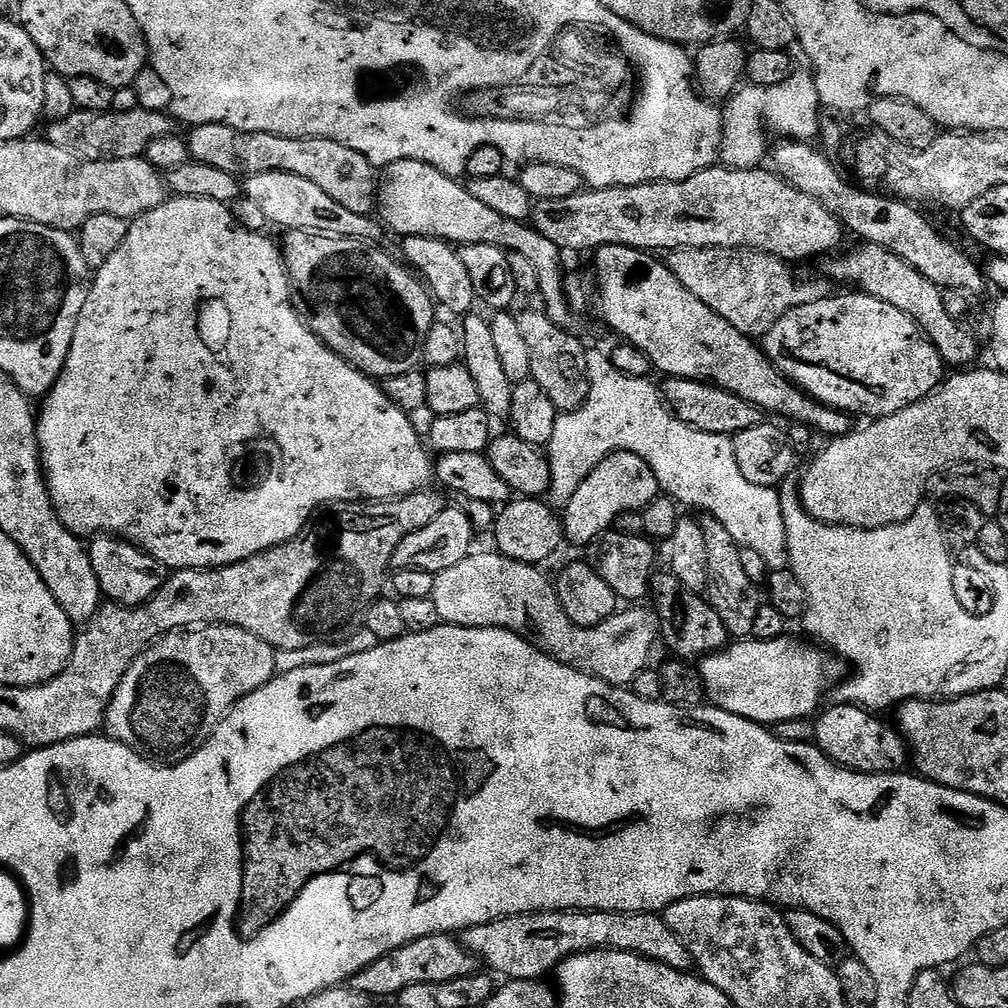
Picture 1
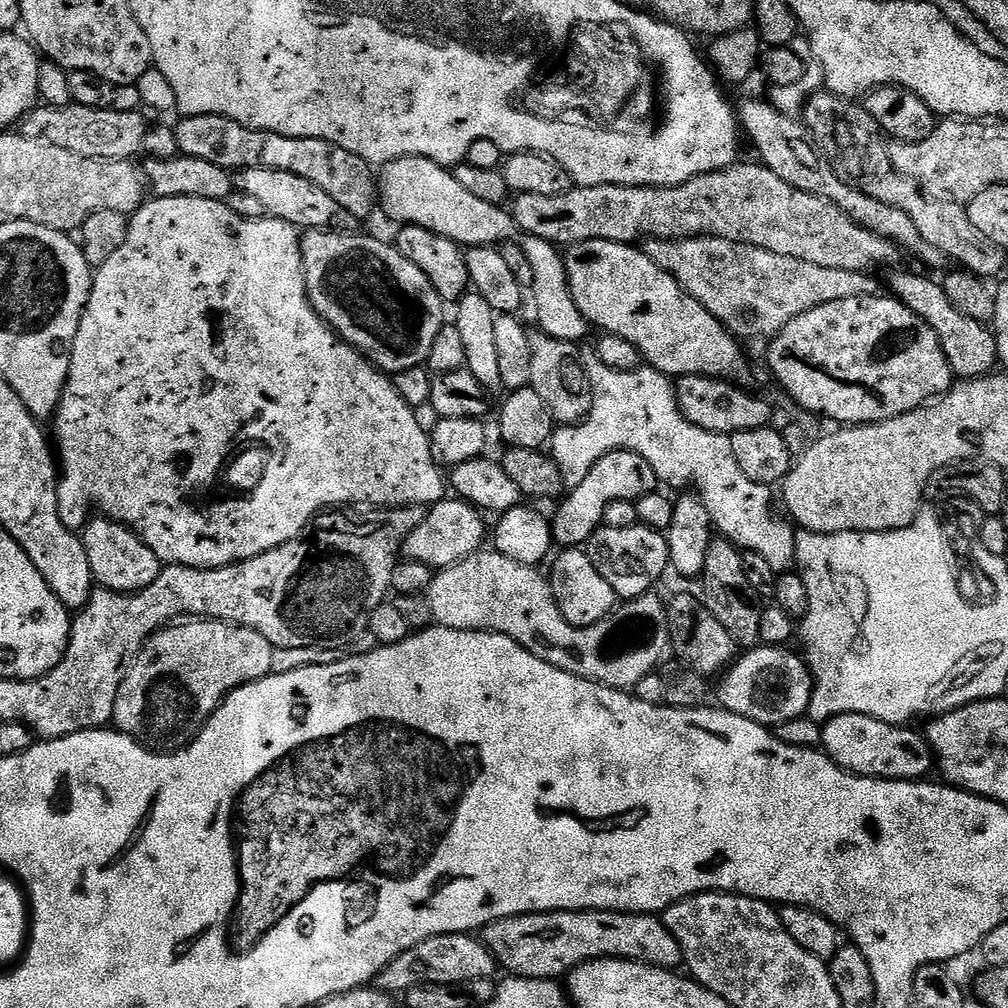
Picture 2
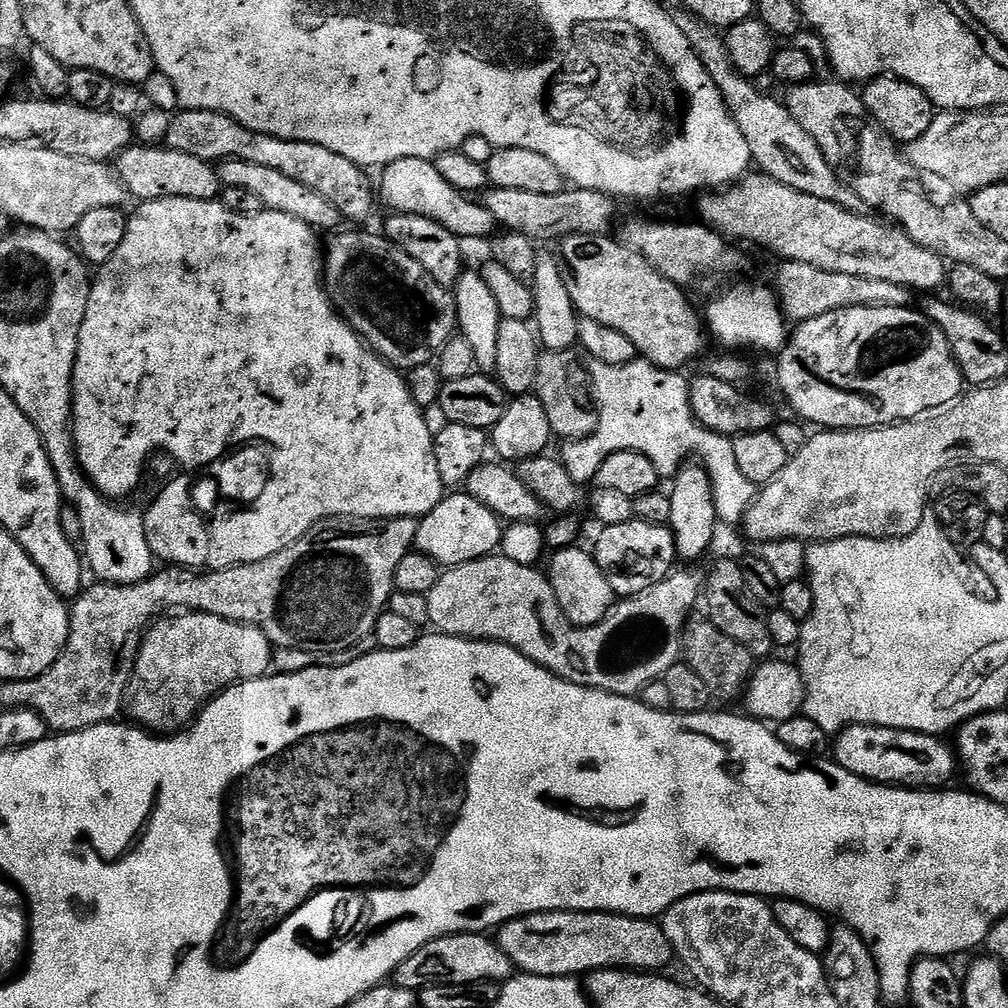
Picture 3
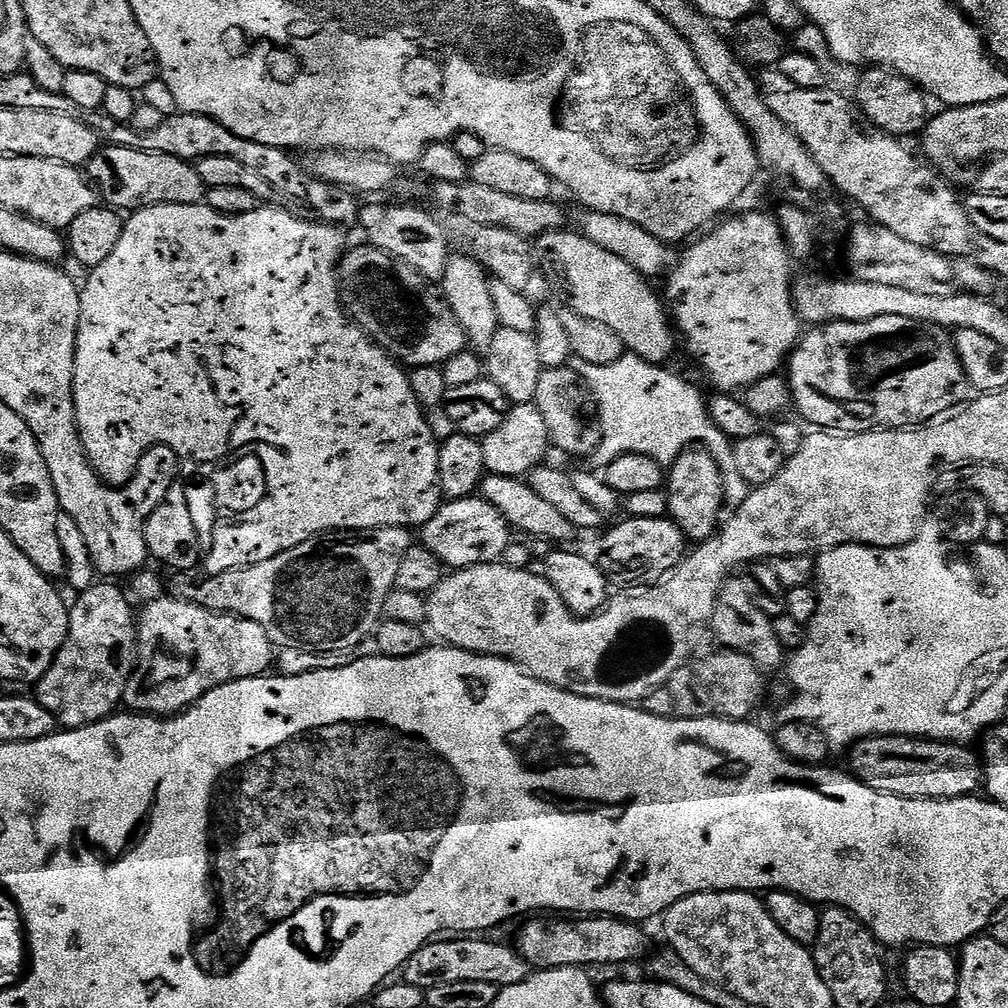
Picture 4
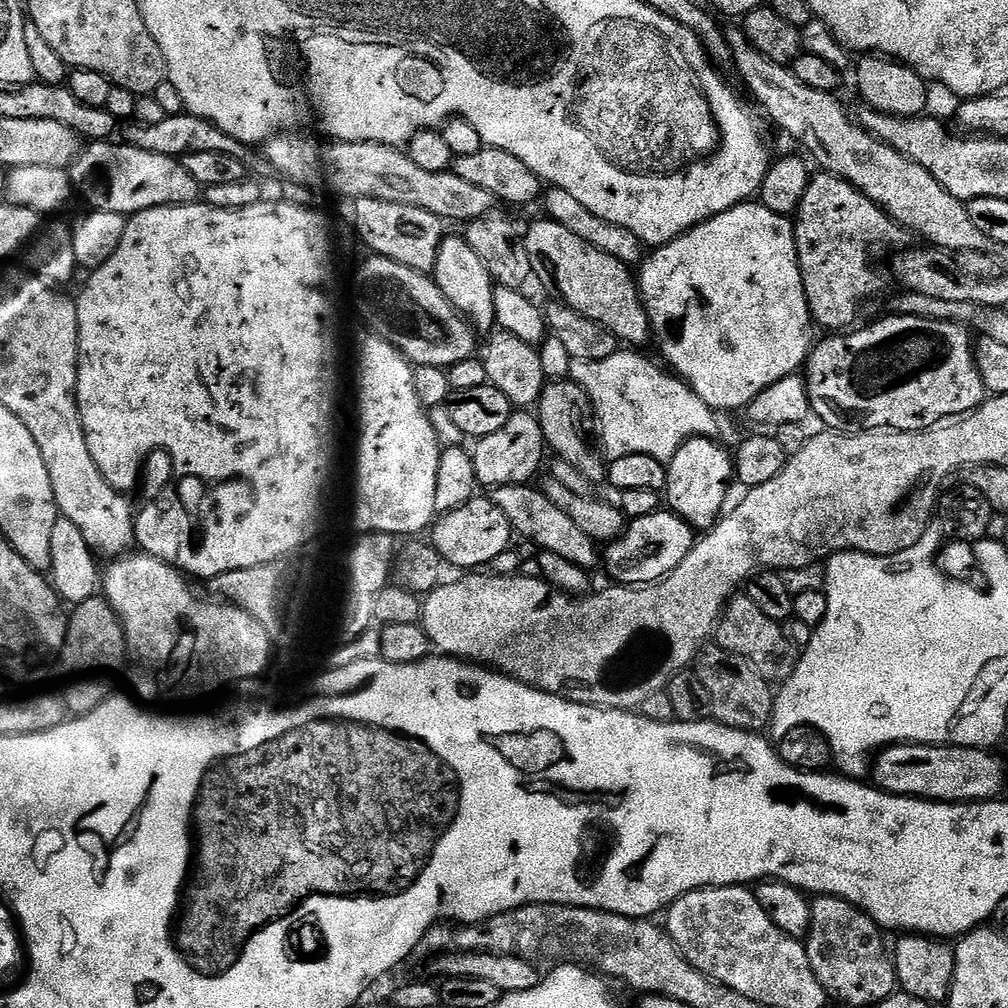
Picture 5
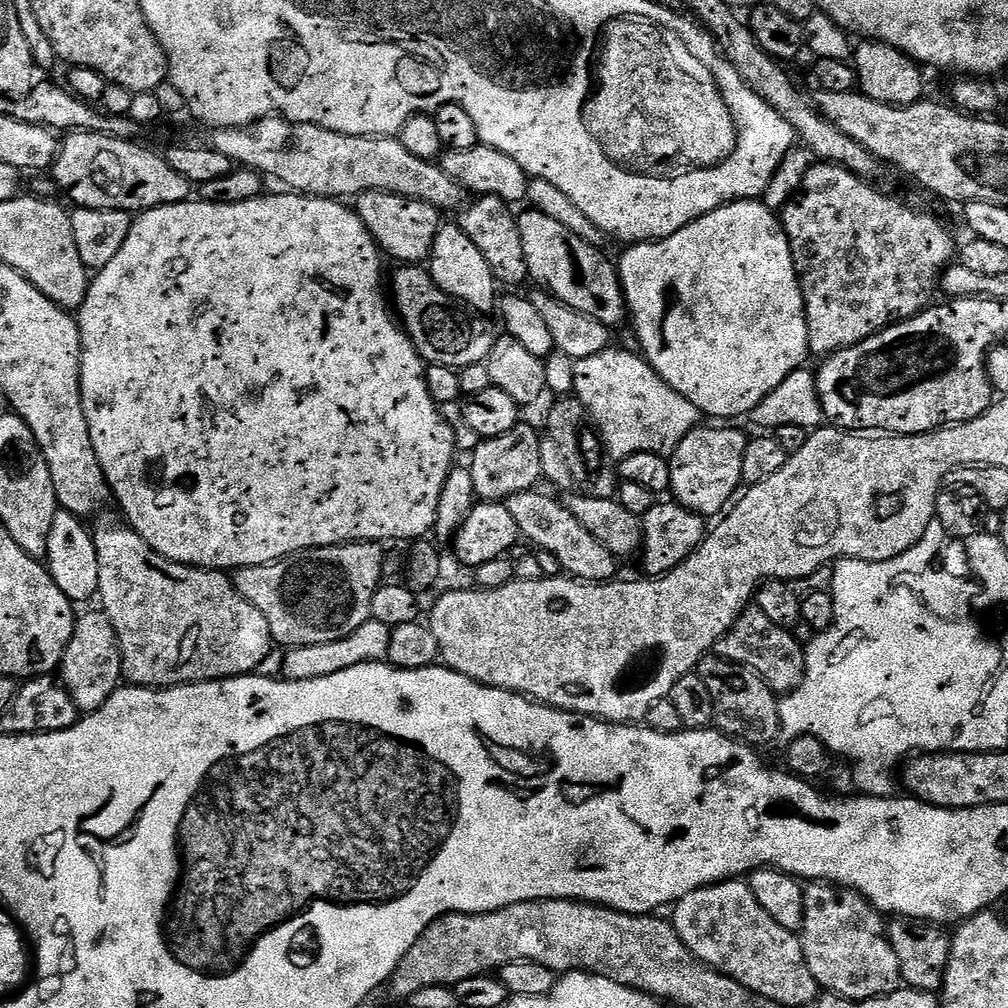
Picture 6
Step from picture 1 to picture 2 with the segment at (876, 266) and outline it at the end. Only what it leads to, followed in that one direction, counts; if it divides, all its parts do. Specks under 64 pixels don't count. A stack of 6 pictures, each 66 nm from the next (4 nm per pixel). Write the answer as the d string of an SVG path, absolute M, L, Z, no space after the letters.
M896 272L889 278L891 295L902 303L922 322L926 322L938 334L942 342L942 350L952 368L953 377L961 381L979 380L981 376L990 376L998 368L998 342L993 329L982 322L974 322L974 318L966 318L966 314L958 314L954 306L950 306L950 298L946 298L943 283L931 280L928 276L915 276L912 272Z

